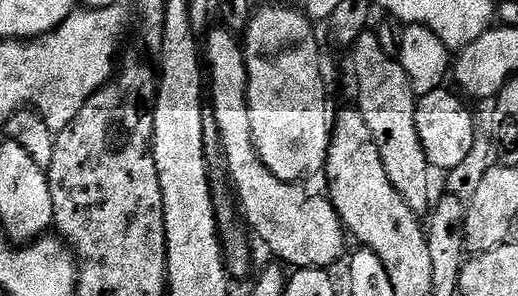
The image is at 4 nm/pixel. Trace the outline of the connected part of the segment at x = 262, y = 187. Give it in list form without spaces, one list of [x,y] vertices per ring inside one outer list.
[[[218,26],[215,30],[214,28],[210,29],[206,33],[205,39],[207,39],[207,46],[205,42],[205,72],[209,77],[209,110],[215,115],[217,130],[223,147],[225,172],[233,185],[233,192],[237,197],[237,204],[241,209],[241,216],[246,227],[254,233],[257,240],[257,235],[259,235],[260,242],[275,255],[272,257],[276,261],[287,266],[292,264],[290,267],[295,270],[300,268],[330,269],[332,267],[330,264],[337,263],[343,256],[343,236],[345,237],[345,229],[339,221],[339,215],[335,213],[335,207],[331,205],[330,199],[324,198],[322,195],[320,195],[321,197],[310,196],[298,183],[278,180],[259,161],[249,126],[247,61],[243,58],[240,41],[223,26]]]

